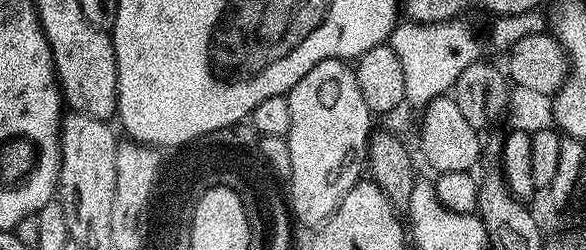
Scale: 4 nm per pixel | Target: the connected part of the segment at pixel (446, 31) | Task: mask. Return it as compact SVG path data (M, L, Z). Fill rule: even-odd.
M450 19L435 24L403 21L394 26L388 44L402 66L406 104L424 108L437 97L448 94L457 77L480 58L481 45L474 33L460 20Z

